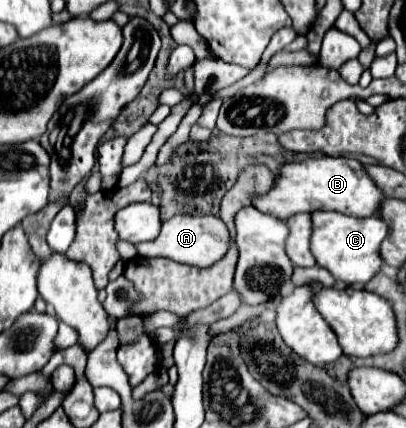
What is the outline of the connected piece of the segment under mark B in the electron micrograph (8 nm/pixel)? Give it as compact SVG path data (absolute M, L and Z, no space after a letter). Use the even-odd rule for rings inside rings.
M321 157L285 165L271 193L261 195L253 205L277 219L289 219L291 215L313 211L339 211L353 217L371 217L377 215L383 199L383 189L367 175L363 163L347 157Z

